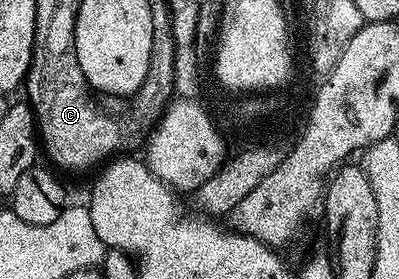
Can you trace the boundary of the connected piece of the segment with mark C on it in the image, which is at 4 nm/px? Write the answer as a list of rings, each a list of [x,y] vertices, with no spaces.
[[[52,53],[52,57],[32,57],[27,87],[26,103],[36,103],[32,113],[36,116],[36,132],[43,156],[45,153],[57,170],[95,170],[123,150],[120,148],[124,145],[124,133],[119,123],[96,106],[97,98],[90,92],[76,57],[56,57],[56,53]]]

